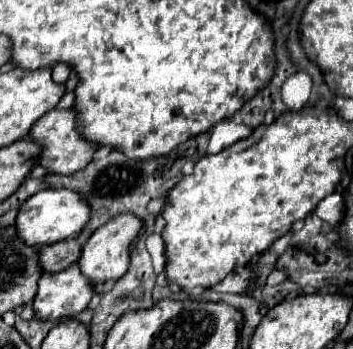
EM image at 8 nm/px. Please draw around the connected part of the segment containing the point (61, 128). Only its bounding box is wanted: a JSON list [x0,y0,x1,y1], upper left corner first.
[28,110,98,174]

